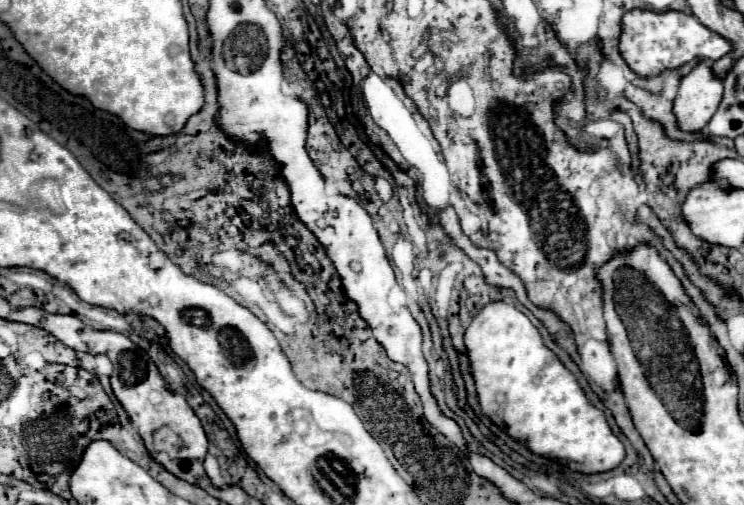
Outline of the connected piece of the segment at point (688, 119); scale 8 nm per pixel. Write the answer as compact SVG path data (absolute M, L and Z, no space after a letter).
M701 60L681 82L675 98L673 112L679 126L689 132L699 132L707 126L711 116L717 112L723 98L723 78Z

